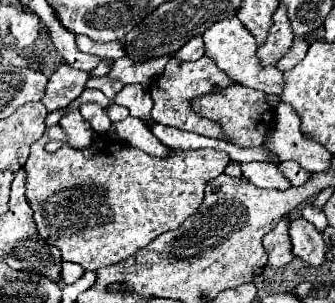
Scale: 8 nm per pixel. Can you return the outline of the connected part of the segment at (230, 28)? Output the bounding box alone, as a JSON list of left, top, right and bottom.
[202,17,282,95]

